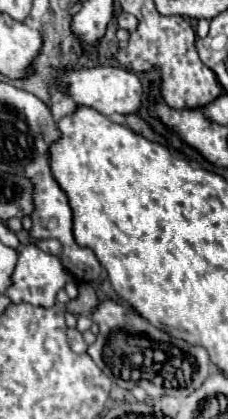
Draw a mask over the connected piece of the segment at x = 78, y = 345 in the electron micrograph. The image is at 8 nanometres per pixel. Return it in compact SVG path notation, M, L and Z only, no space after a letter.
M68 329L68 343L76 353L84 353L86 351L86 343L82 339L82 333L78 329Z

